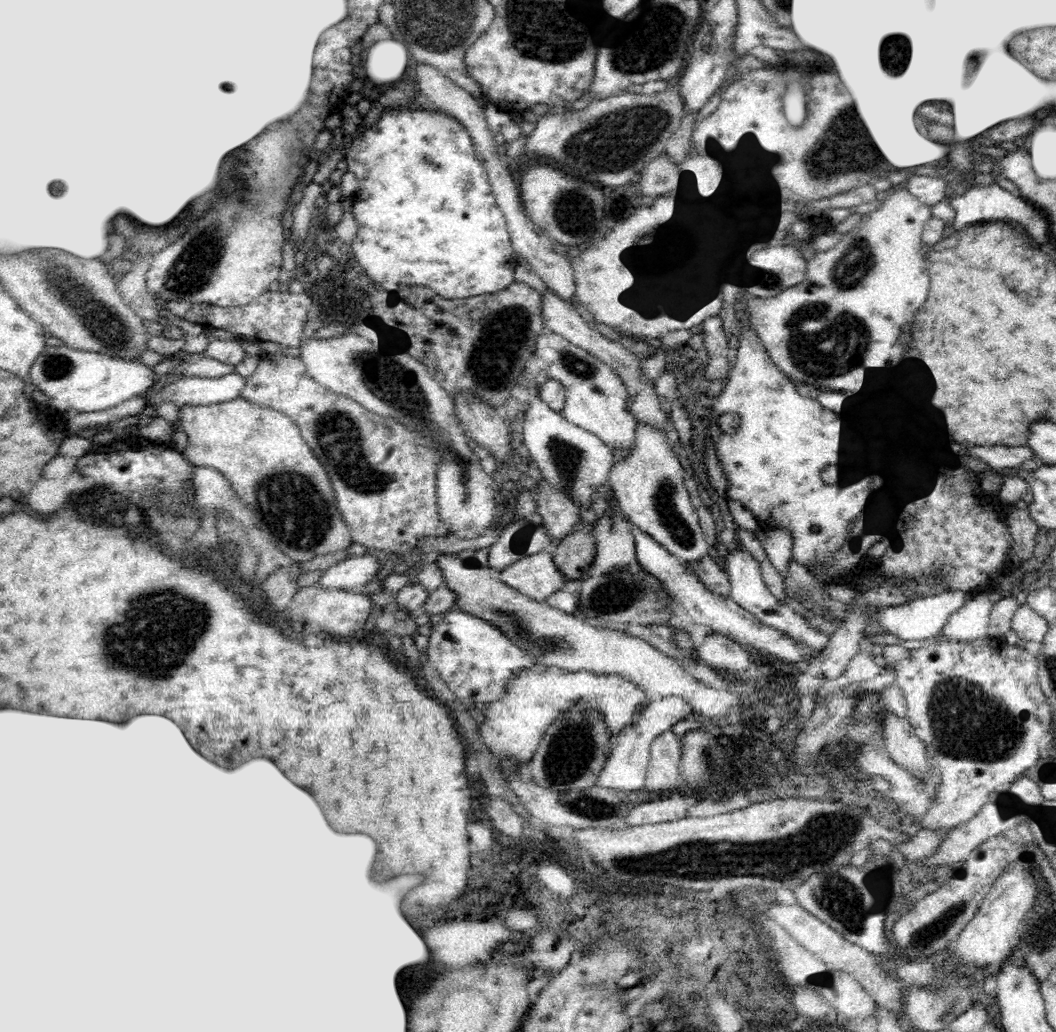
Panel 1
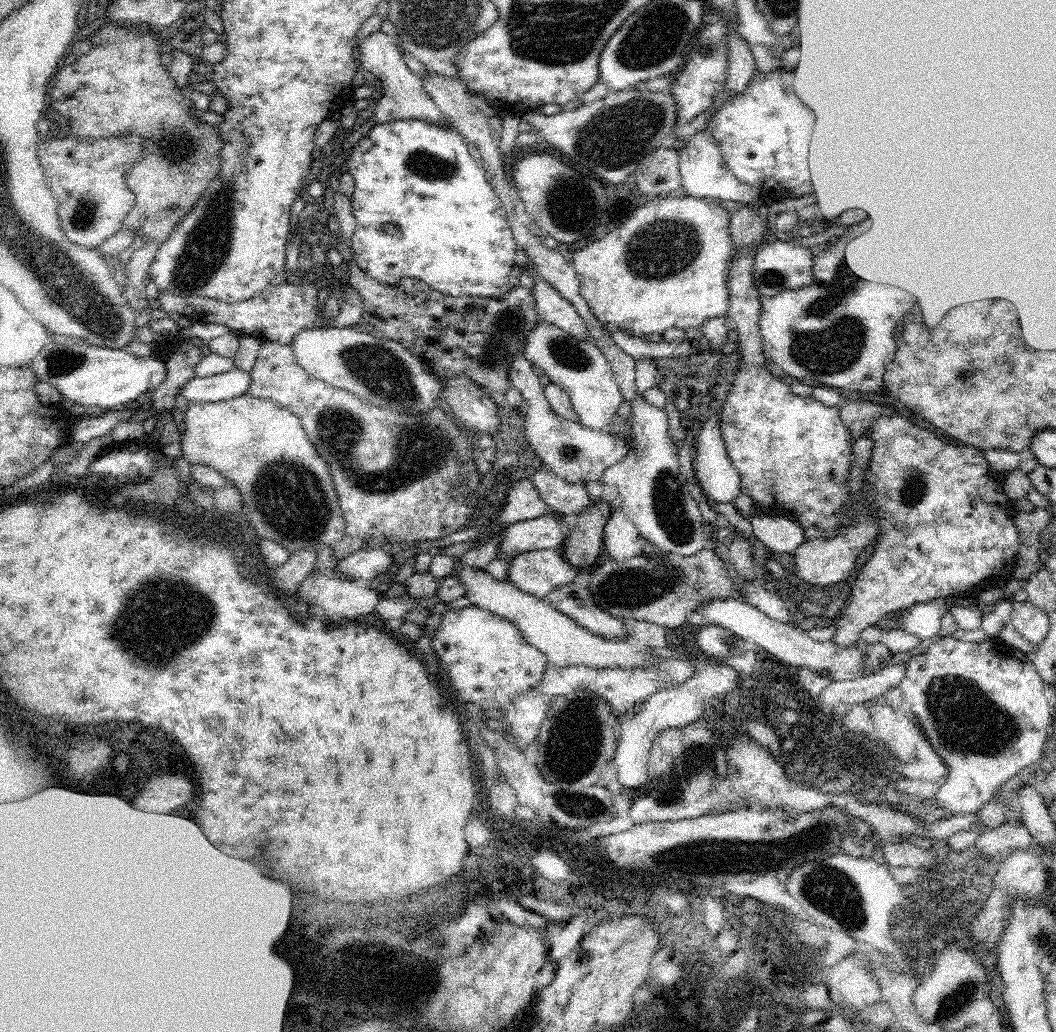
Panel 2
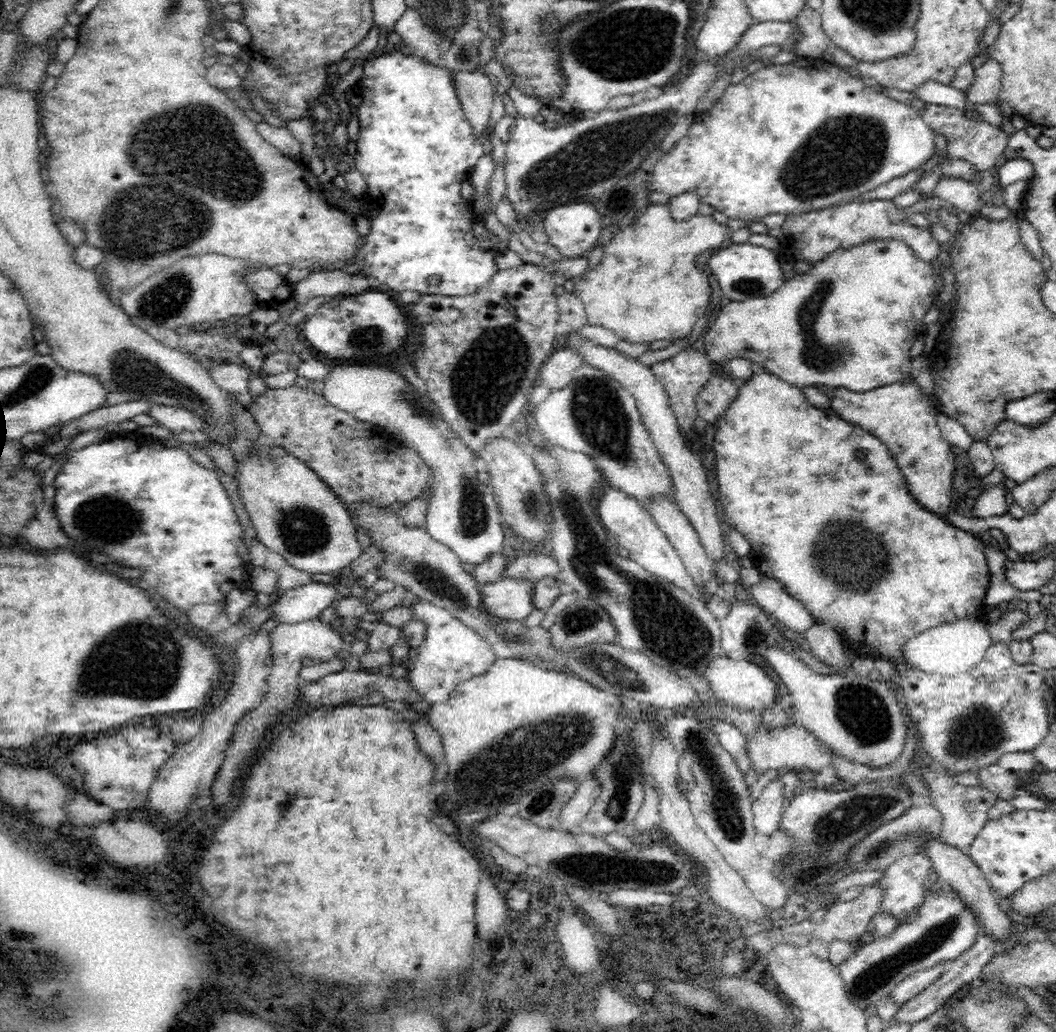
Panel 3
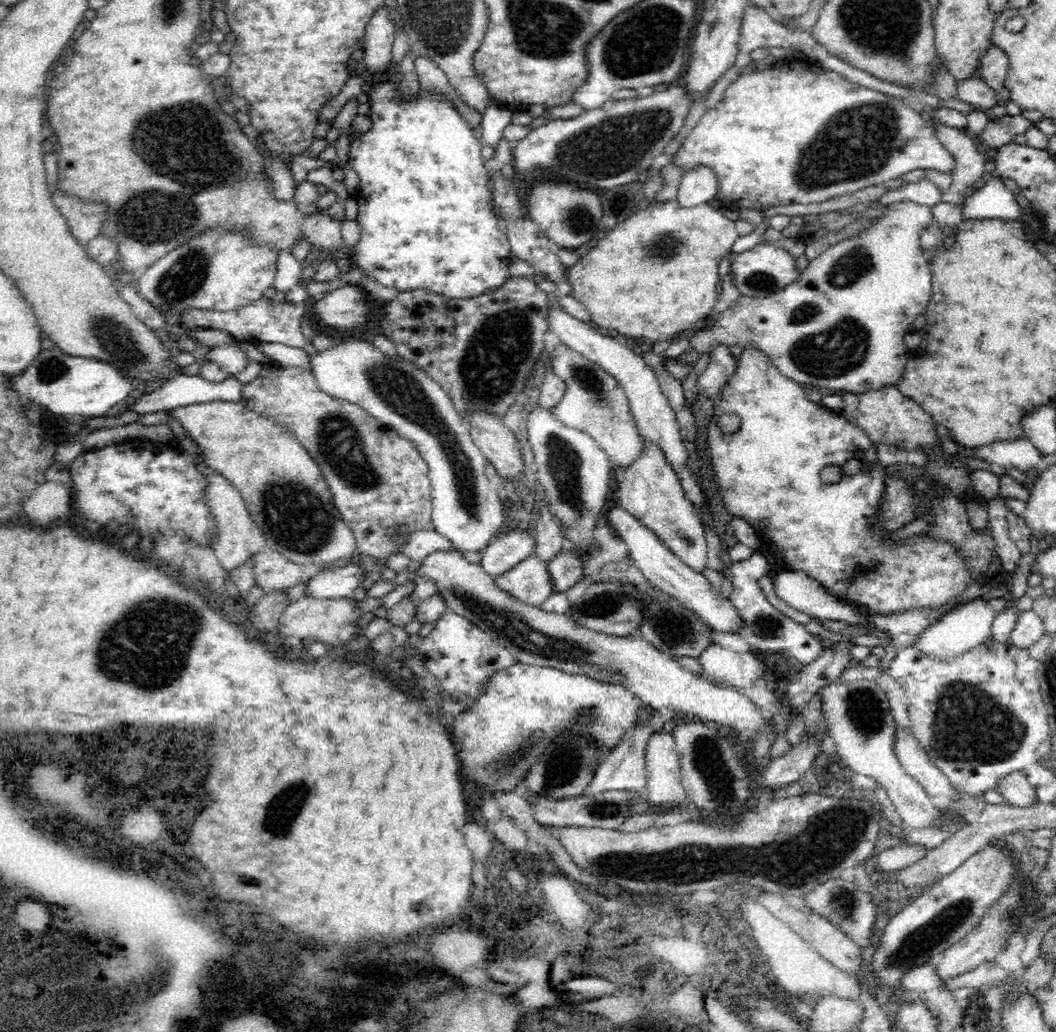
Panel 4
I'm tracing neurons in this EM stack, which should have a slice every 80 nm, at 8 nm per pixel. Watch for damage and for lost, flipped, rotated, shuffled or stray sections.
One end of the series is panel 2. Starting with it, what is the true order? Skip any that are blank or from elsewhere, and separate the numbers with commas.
2, 1, 4, 3

